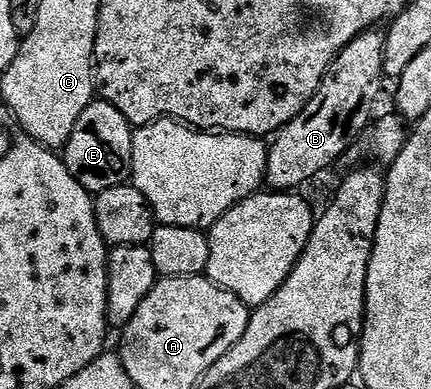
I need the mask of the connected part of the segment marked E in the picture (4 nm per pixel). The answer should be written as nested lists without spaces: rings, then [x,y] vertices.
[[[97,98],[79,114],[75,130],[63,149],[63,159],[67,170],[91,194],[111,190],[120,184],[130,183],[133,175],[133,134],[135,128],[115,106]]]

